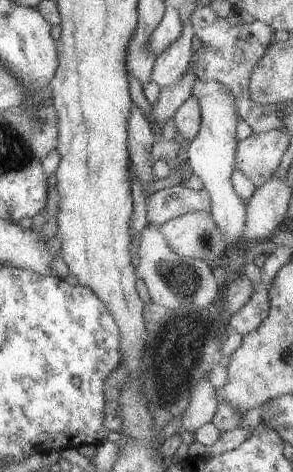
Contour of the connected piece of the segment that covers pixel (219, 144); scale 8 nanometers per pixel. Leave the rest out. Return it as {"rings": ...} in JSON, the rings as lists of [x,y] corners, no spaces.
{"rings":[[[197,80],[194,83],[192,95],[198,97],[200,101],[200,107],[202,115],[201,127],[199,133],[188,143],[187,159],[192,173],[198,175],[203,182],[204,188],[209,192],[212,206],[210,212],[214,217],[215,223],[218,225],[224,241],[227,246],[233,246],[241,237],[244,232],[246,224],[246,203],[244,199],[241,199],[232,184],[232,173],[235,170],[235,152],[238,146],[238,140],[236,138],[236,125],[239,121],[238,111],[233,94],[230,93],[221,85],[215,81],[201,81]]]}

